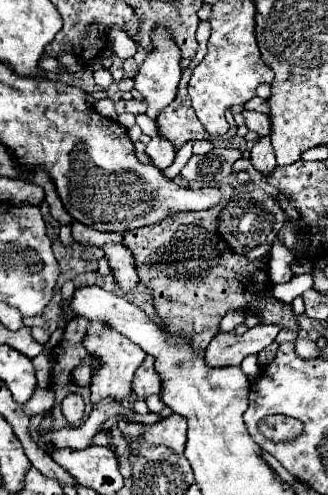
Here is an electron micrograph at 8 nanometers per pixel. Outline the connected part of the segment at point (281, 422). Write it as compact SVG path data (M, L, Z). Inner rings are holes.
M273 414L273 416L265 416L259 422L259 432L271 442L289 442L301 436L303 422L283 414Z

